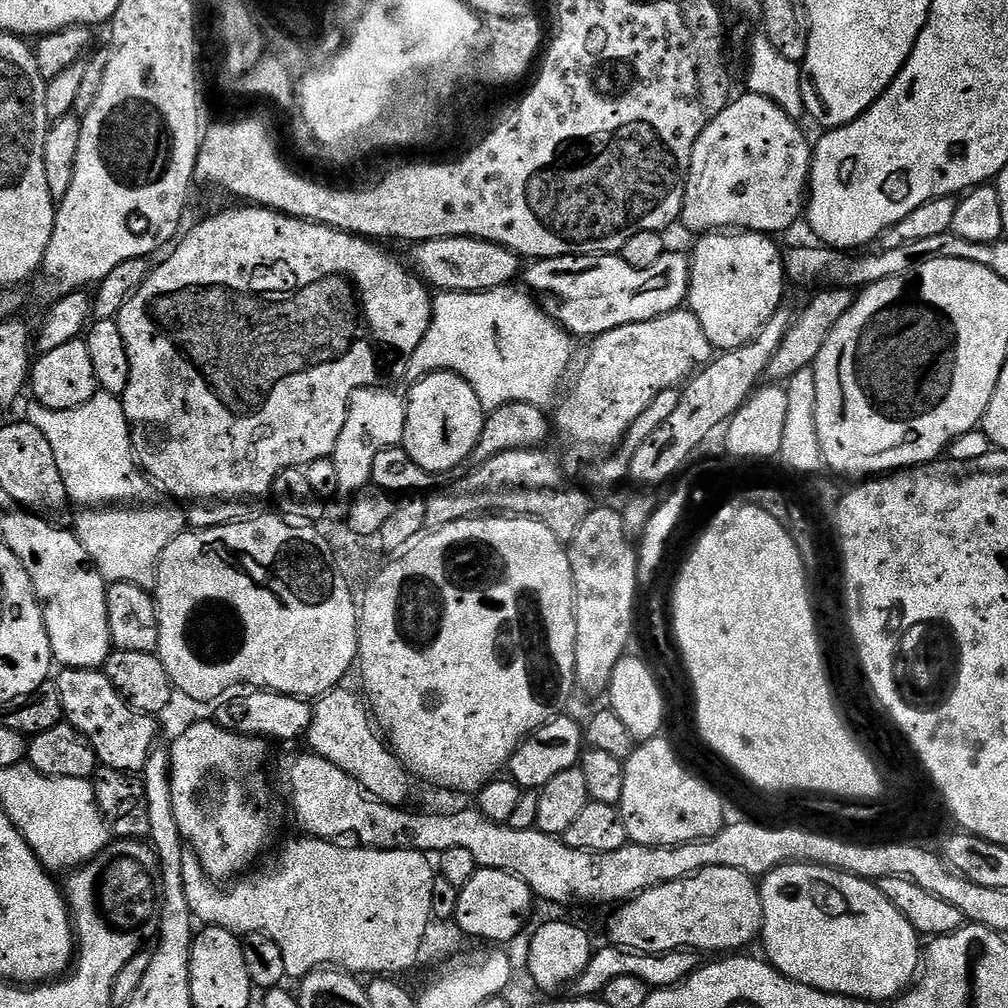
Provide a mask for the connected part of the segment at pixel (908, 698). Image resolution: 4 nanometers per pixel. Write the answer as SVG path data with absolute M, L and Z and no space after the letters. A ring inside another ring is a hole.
M926 618L928 622L916 626L898 630L894 634L892 655L896 658L895 668L890 674L892 688L898 692L900 702L910 708L920 698L926 698L928 704L938 704L944 696L956 690L958 682L954 680L954 674L962 672L964 666L964 654L962 646L952 642L952 632L944 628L940 622Z

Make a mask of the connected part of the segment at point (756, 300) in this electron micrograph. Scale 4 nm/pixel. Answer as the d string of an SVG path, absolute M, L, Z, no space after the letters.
M743 230L737 231L735 234L704 234L699 237L700 240L696 244L696 249L690 252L690 259L692 262L692 285L688 288L688 299L686 301L687 307L698 318L698 322L702 326L702 330L706 330L706 338L712 344L713 349L729 350L733 348L742 347L756 339L756 336L766 326L766 322L776 311L782 306L780 300L784 296L784 284L786 285L786 277L784 275L784 257L782 255L782 248L775 244L773 237L768 234L761 234L758 232L746 232Z

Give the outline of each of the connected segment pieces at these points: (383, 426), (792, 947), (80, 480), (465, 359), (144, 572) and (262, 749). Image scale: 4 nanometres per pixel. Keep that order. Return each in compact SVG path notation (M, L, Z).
M383 387L363 388L352 396L346 414L346 426L338 434L338 446L330 459L338 466L338 486L341 493L355 494L367 488L374 470L374 458L381 450L397 447L404 439L406 410L408 405L403 395Z
M784 864L781 868L776 868L773 872L768 873L767 876L763 877L759 881L758 887L760 889L760 897L762 898L762 910L764 911L764 926L762 929L762 944L764 940L764 952L763 955L766 957L769 964L776 968L784 976L789 976L796 984L803 984L805 989L812 990L817 988L818 991L824 992L828 996L849 996L854 1000L869 1000L871 1002L878 1002L878 1000L892 1000L895 1001L897 998L904 995L905 992L909 991L913 987L914 981L917 979L918 973L922 968L922 937L920 933L914 930L914 926L910 926L910 922L906 922L906 918L902 918L902 914L898 914L898 910L894 910L894 906L890 906L890 902L880 892L879 887L871 880L863 880L857 876L851 876L845 872L839 872L833 868L823 868L817 864Z
M97 391L96 396L90 398L90 402L74 406L74 410L57 412L35 402L29 405L27 423L38 426L38 430L46 434L46 442L50 442L50 450L54 450L54 462L58 462L58 470L66 482L66 490L75 503L77 500L80 504L124 504L134 498L140 500L147 494L150 480L132 451L132 429L128 426L121 397Z
M515 287L495 288L489 292L440 292L435 297L432 305L432 321L426 330L426 338L414 350L414 354L408 359L406 365L406 376L409 381L421 380L423 376L428 376L432 372L453 372L460 376L478 394L478 402L482 402L485 413L493 412L496 408L501 408L507 404L532 404L541 410L547 409L547 404L556 396L556 391L560 388L560 379L568 372L568 367L572 364L572 343L573 337L561 324L557 324L551 316L548 316L539 303L527 291L515 292Z
M140 504L136 509L104 508L101 512L84 512L76 520L74 535L80 539L88 559L105 581L152 586L156 583L156 567L162 550L186 528L185 513L176 508Z
M208 720L190 725L173 742L168 758L168 785L174 806L174 819L185 845L192 849L209 879L213 882L232 882L247 873L244 871L271 846L276 836L276 816L272 813L271 802L260 800L255 804L252 801L252 796L258 795L264 788L260 781L260 767L268 756L269 745L259 738L227 732L219 724Z

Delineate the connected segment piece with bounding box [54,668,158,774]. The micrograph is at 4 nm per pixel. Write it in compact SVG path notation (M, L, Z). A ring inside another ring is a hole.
M64 668L54 683L62 698L62 710L67 723L76 728L90 742L97 761L104 768L119 772L143 773L150 754L157 747L157 717L135 712L114 690L110 678L103 670L94 668Z

